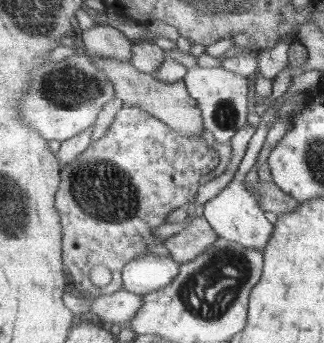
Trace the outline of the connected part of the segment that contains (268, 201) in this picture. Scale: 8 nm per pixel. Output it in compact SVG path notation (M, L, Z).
M259 180L256 182L256 185L248 184L245 186L253 186L258 190L260 195L260 199L258 199L260 207L264 209L266 212L272 212L277 216L282 216L282 214L288 214L294 212L294 210L300 208L300 201L291 195L288 195L276 182L274 181L263 181Z

